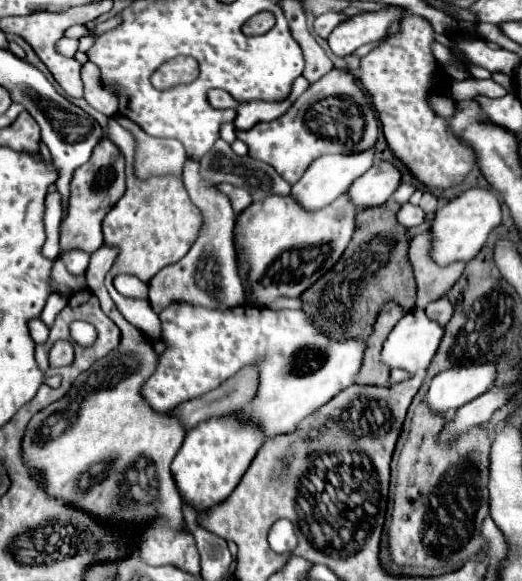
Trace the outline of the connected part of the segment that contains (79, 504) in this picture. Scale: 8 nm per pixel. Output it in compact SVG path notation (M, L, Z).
M100 247L98 251L94 251L90 255L86 279L88 279L90 291L100 299L102 311L120 327L120 331L122 331L120 345L112 353L108 353L104 359L96 361L88 371L80 373L80 377L74 381L70 391L60 401L54 401L52 405L44 407L42 411L38 411L30 419L28 429L22 437L22 461L24 461L24 465L28 465L30 475L34 477L38 487L48 497L64 499L70 507L76 507L88 515L94 515L94 511L112 511L116 507L116 503L120 499L124 499L124 491L120 489L120 481L124 479L124 471L130 465L134 465L138 459L148 459L150 465L156 467L158 505L166 507L166 523L170 529L182 531L182 529L186 529L184 513L182 513L182 499L180 499L180 493L178 493L176 483L172 479L170 463L172 463L174 455L178 453L186 431L174 415L152 411L138 393L142 383L152 375L158 357L156 357L152 345L146 341L144 333L124 319L124 315L116 309L116 303L112 301L110 293L106 291L104 275L112 267L114 257L116 257L116 249L112 249L112 247Z

